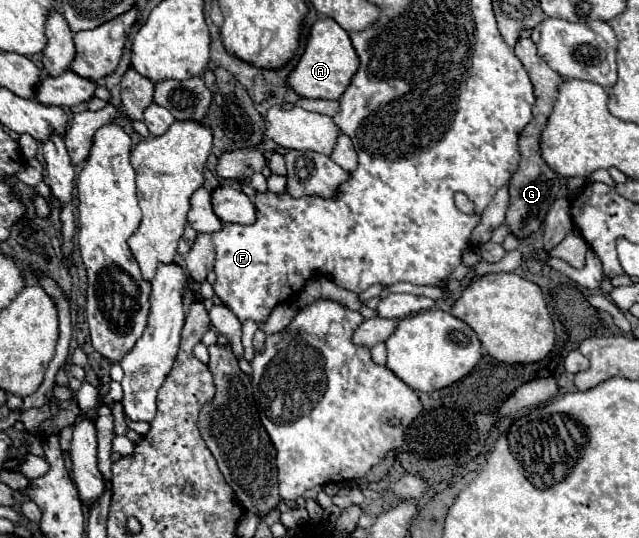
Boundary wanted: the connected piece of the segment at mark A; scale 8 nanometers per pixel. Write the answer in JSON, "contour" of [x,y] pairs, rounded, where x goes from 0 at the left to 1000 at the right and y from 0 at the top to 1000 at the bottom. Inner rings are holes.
{"contour":[[[496,35],[487,50],[477,95],[465,125],[449,139],[449,158],[471,180],[484,184],[531,184],[543,165],[552,136],[562,125],[562,106],[546,76],[540,54],[534,54],[521,35]]]}

